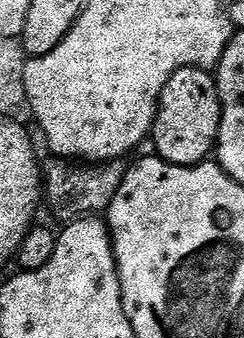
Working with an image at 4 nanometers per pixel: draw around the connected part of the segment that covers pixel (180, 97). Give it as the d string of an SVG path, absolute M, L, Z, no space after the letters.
M183 67L178 69L166 81L160 94L160 105L156 109L156 119L152 123L150 143L156 146L155 154L168 163L192 167L203 163L213 154L220 137L220 94L216 88L216 80L211 70L203 67Z

